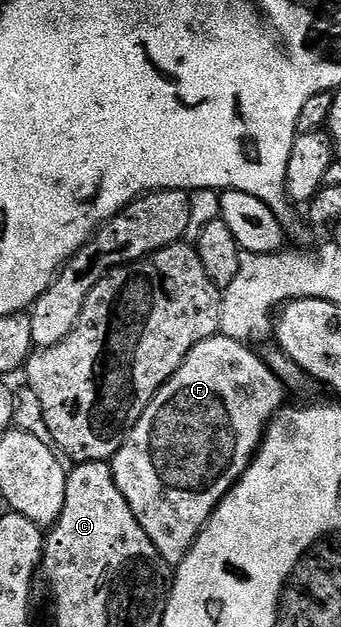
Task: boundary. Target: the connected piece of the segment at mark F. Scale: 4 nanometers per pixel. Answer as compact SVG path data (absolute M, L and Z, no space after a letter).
M216 335L205 339L201 343L197 343L197 347L193 347L193 351L189 351L185 363L181 363L179 370L159 388L155 393L155 398L145 407L145 411L135 420L135 424L127 430L123 438L122 447L116 451L115 456L109 462L113 471L113 479L117 483L117 491L121 491L121 495L125 495L125 503L129 503L129 507L133 511L137 523L141 523L145 535L149 537L153 543L153 547L157 547L161 559L166 561L168 566L178 566L183 556L190 549L191 544L199 537L203 526L210 521L213 510L222 503L223 498L230 493L231 488L239 482L243 472L254 461L255 455L259 451L259 445L263 442L263 434L266 433L267 427L271 423L271 418L279 412L281 406L284 404L284 385L277 379L277 375L273 375L273 371L267 366L266 360L260 354L258 357L251 349L254 348L250 344L242 341L234 341L222 335Z

